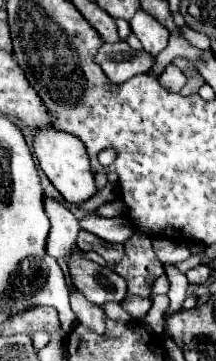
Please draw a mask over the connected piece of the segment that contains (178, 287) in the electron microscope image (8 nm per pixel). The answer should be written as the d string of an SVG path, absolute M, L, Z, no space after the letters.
M166 265L166 275L170 279L170 291L168 291L170 307L164 313L164 317L170 315L170 313L174 313L174 311L178 311L180 305L184 303L184 299L188 297L188 279L186 279L186 275L182 275L180 271L176 271L174 265Z

